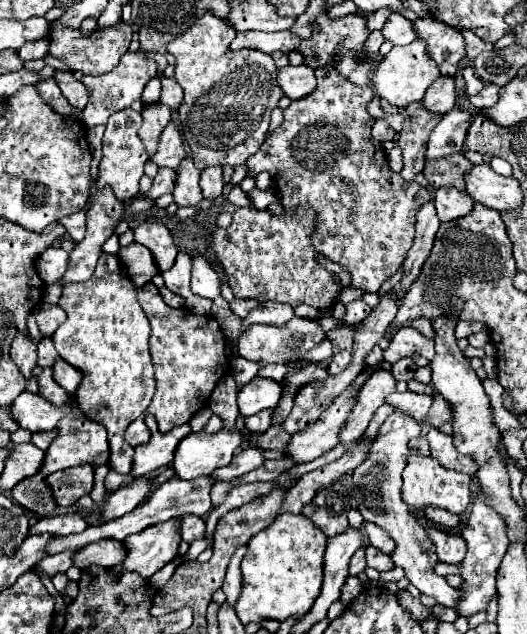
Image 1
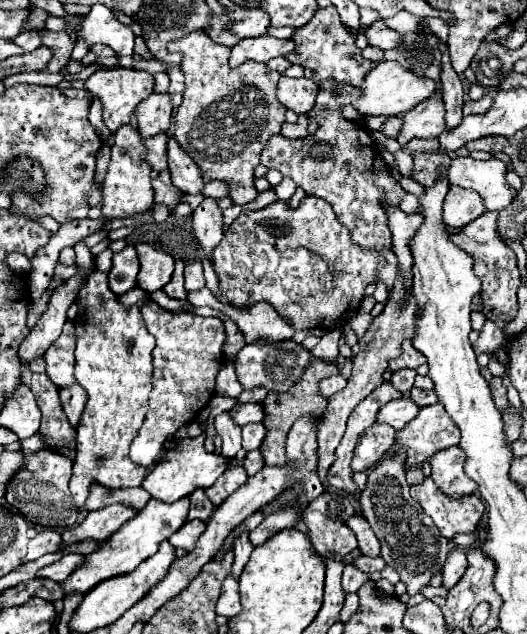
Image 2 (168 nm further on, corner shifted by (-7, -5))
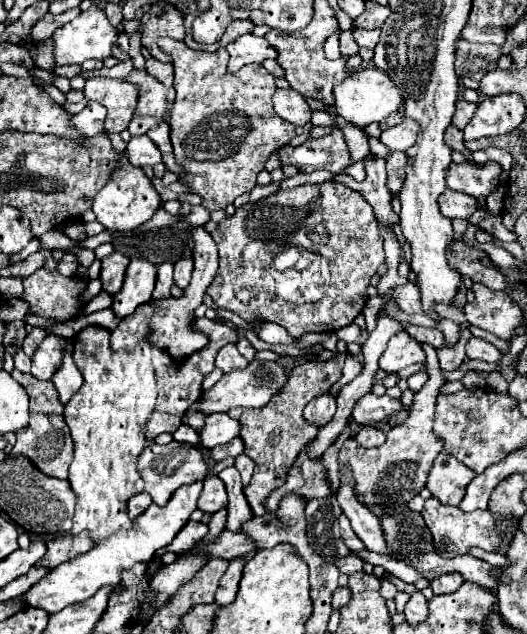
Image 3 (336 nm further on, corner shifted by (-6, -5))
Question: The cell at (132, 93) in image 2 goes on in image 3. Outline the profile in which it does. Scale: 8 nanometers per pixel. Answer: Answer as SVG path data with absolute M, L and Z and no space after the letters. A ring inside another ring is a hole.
M95 77L87 79L83 89L87 99L99 101L107 107L107 119L105 119L105 133L121 133L129 127L129 121L133 117L137 99L139 99L139 87L129 83L127 79L107 79L107 77Z

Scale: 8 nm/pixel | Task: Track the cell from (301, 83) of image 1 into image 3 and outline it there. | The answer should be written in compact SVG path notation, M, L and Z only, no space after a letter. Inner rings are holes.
M277 89L273 95L273 109L279 117L293 125L307 125L311 119L307 99L295 89Z

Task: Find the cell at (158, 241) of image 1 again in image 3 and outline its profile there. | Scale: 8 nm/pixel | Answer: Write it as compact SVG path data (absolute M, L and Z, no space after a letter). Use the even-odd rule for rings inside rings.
M131 259L127 267L125 285L119 291L119 295L113 297L111 309L119 317L131 315L137 305L151 301L155 283L157 283L157 267L147 259Z

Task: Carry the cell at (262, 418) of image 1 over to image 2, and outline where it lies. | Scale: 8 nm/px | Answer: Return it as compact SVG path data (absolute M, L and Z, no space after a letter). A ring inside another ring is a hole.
M252 423L252 425L242 427L242 449L244 451L258 449L264 441L264 433L266 433L266 429L262 423Z

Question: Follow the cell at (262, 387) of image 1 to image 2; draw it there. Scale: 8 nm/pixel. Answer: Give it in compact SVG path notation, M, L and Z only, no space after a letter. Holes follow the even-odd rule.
M246 403L246 405L236 405L234 409L230 409L230 417L236 425L244 427L248 423L260 423L264 419L264 409L260 407L260 403Z

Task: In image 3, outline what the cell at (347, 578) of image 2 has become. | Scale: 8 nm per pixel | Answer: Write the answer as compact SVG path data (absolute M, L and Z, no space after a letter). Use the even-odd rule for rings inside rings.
M347 585L335 589L335 593L333 593L333 609L339 609L339 607L347 605L349 599L351 599L351 589Z

